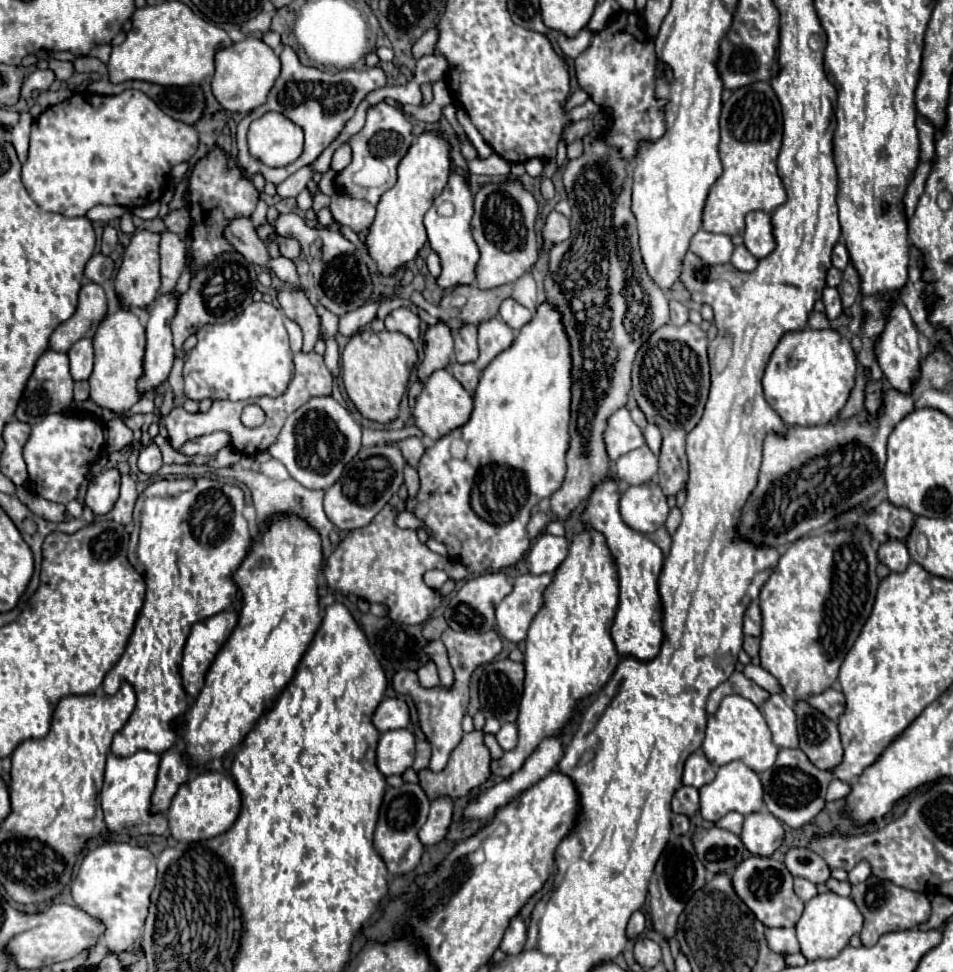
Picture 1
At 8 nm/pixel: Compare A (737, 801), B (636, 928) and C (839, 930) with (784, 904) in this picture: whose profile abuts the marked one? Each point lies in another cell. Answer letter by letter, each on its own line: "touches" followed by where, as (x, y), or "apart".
A: apart
B: apart
C: touches (801, 915)

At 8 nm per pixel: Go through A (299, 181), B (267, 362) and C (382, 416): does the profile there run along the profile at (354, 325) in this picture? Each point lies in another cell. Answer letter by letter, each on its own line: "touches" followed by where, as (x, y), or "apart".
A: apart
B: apart
C: touches (358, 331)

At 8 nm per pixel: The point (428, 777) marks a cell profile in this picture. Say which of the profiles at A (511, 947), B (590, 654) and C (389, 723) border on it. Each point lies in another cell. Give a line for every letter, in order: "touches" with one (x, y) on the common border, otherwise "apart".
A: apart
B: touches (489, 767)
C: apart

